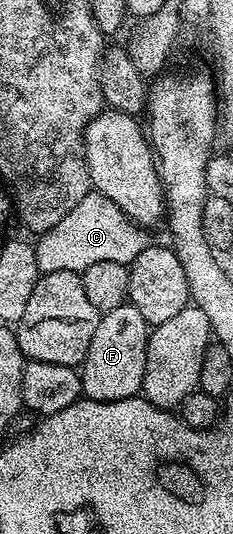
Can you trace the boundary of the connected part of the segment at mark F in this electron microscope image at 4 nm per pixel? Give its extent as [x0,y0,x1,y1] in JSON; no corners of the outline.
[81,304,149,402]

